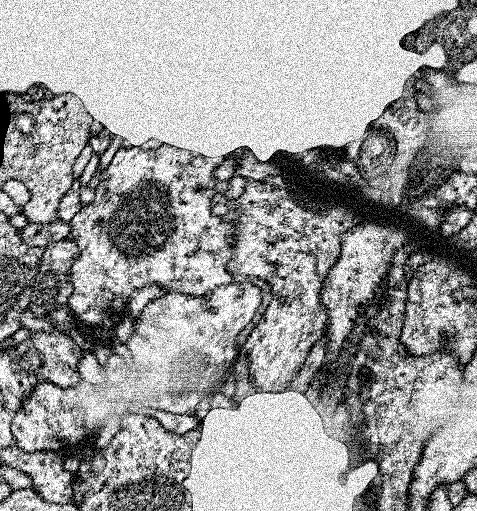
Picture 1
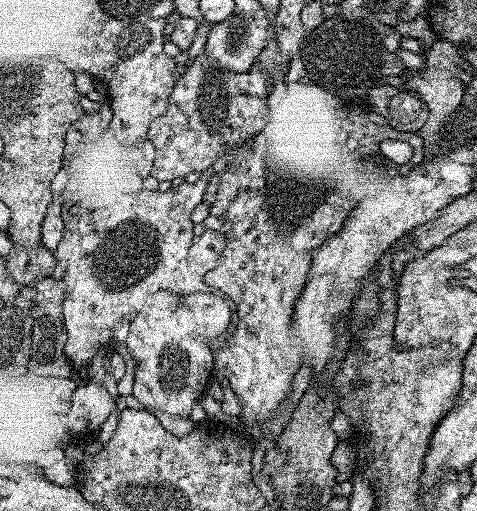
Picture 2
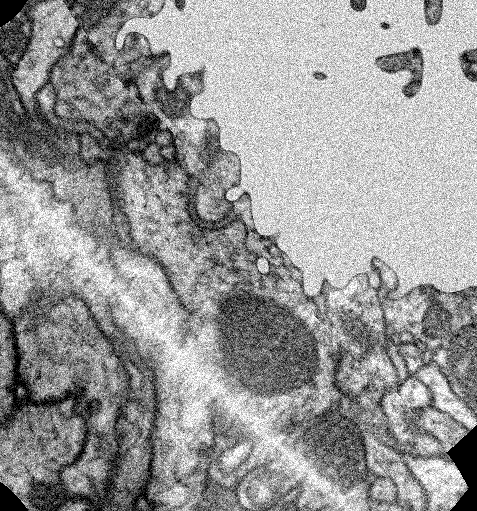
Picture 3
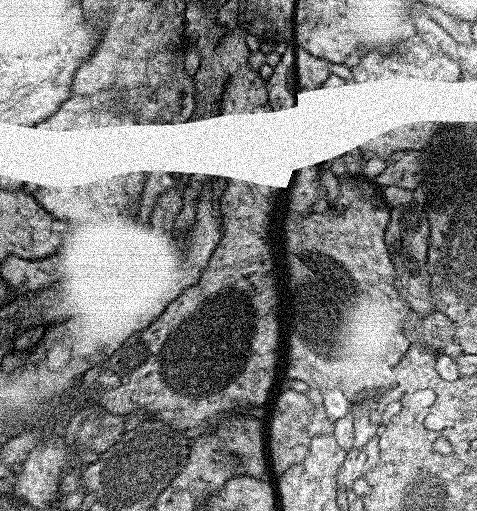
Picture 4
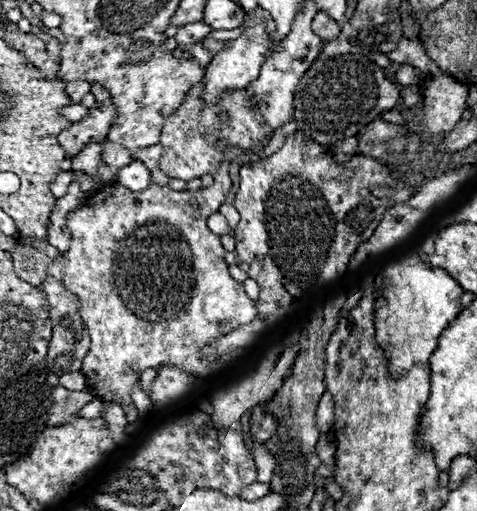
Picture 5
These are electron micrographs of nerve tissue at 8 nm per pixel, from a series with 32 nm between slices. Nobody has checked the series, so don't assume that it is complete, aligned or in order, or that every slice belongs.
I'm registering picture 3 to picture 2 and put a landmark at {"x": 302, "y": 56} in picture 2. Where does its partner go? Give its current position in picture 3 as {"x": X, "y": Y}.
{"x": 352, "y": 424}

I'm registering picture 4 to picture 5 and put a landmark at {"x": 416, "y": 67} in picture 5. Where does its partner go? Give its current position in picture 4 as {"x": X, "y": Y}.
{"x": 64, "y": 509}

